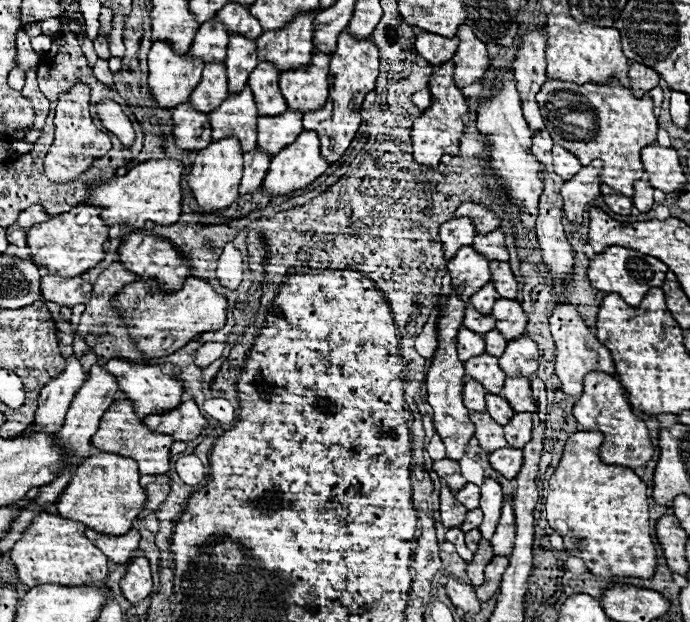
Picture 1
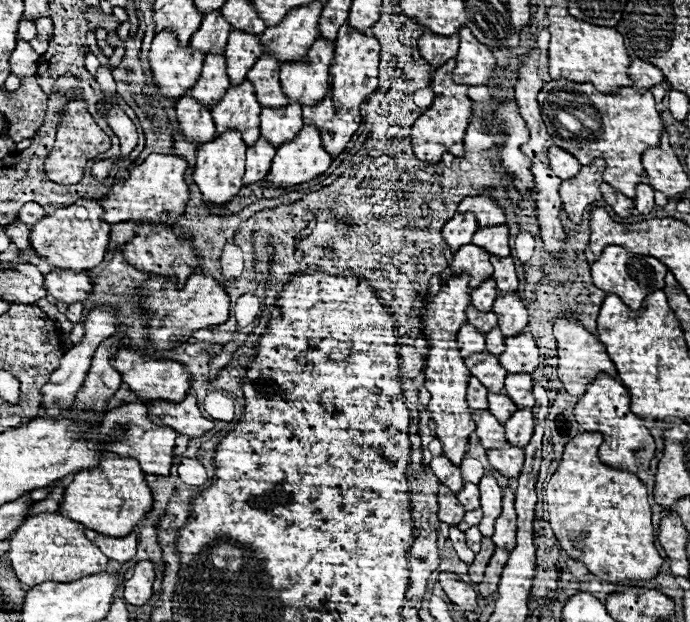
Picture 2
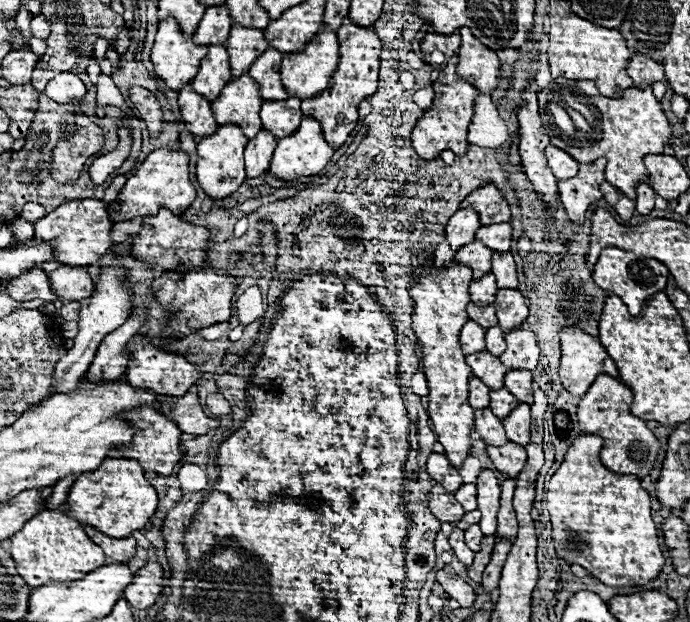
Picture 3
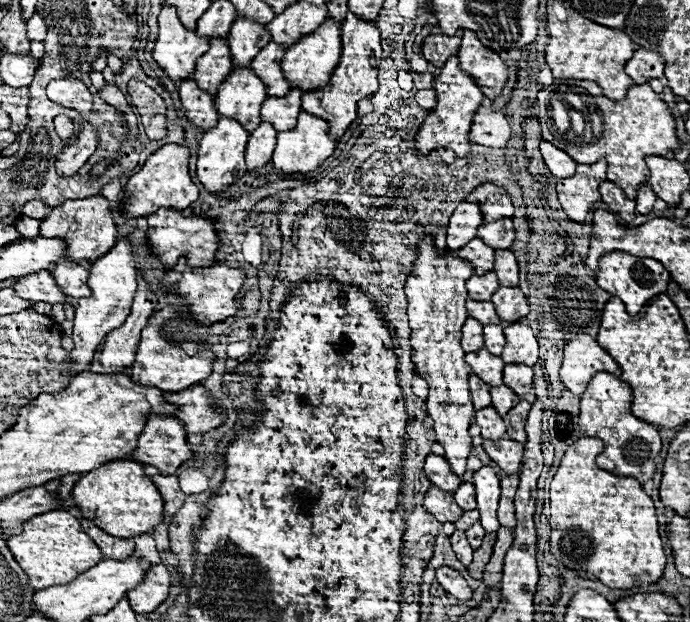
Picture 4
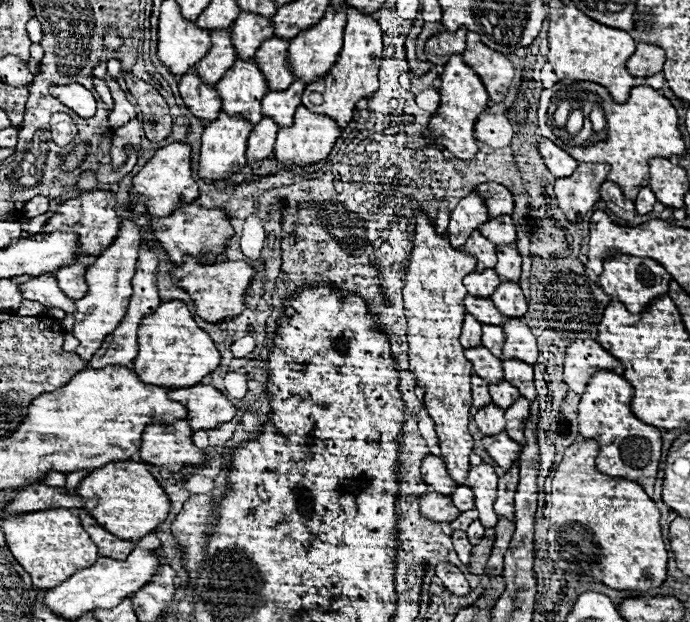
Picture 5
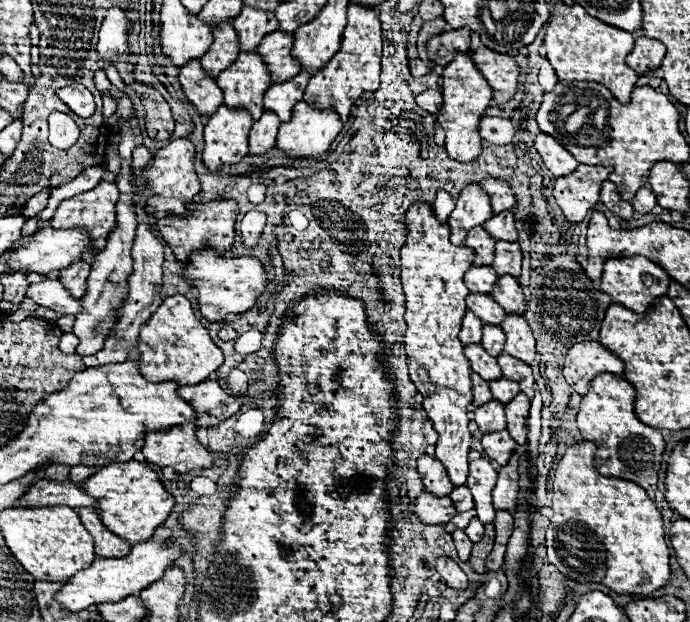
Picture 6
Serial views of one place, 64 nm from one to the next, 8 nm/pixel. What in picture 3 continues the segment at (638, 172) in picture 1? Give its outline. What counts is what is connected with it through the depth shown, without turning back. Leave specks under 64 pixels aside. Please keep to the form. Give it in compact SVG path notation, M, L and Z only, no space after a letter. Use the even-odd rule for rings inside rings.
M552 80L544 90L538 94L540 104L540 118L544 122L544 128L550 136L550 142L562 150L566 150L570 156L574 156L580 164L592 164L596 158L606 158L606 182L616 186L624 196L636 198L636 186L640 182L646 182L648 170L642 162L646 154L660 154L664 144L670 142L670 124L664 116L664 110L660 108L660 102L654 98L652 88L628 88L624 90L622 98L608 98L602 96L596 86L588 80ZM550 104L564 104L570 108L576 108L584 114L584 118L592 124L590 132L576 132L576 134L564 134L552 116Z

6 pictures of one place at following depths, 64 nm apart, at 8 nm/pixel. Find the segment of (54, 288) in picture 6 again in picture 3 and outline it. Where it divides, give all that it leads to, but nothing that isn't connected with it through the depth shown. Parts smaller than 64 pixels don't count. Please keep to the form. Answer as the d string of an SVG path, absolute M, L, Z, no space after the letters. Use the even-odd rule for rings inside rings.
M32 268L32 272L24 272L24 276L16 276L16 280L2 280L4 292L12 296L14 300L28 302L28 300L44 300L44 302L56 302L56 294L52 292L48 284L48 276L40 268Z

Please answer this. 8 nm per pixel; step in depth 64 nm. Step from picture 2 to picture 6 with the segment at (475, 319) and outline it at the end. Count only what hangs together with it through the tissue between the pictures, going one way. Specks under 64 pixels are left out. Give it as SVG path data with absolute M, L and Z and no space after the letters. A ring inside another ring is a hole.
M470 294L466 300L466 306L470 312L474 312L484 324L500 324L504 322L506 312L494 302L490 294Z

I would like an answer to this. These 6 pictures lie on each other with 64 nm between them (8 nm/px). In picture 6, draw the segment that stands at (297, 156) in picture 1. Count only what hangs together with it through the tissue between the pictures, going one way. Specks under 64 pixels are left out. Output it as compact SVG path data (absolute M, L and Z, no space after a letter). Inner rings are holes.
M298 102L292 118L280 124L276 148L292 158L320 158L342 130L336 112L314 110L306 102Z

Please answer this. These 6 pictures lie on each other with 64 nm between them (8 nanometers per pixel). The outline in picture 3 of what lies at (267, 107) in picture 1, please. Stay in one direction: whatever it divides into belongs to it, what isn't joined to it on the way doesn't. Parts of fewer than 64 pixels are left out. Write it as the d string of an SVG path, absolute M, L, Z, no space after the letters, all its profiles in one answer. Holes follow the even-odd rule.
M268 48L248 70L248 76L252 76L256 84L260 84L262 100L284 100L284 96L288 96L280 82L280 60L282 54L274 48Z

